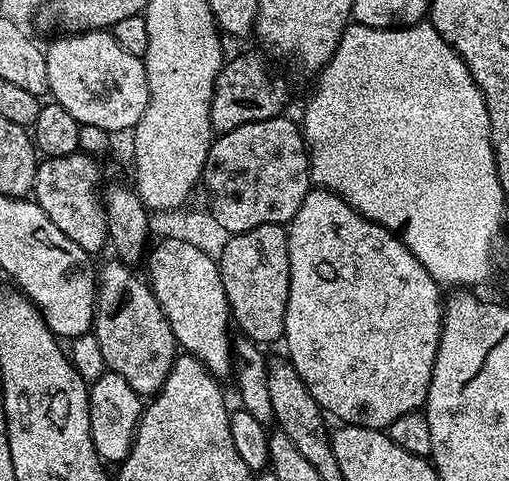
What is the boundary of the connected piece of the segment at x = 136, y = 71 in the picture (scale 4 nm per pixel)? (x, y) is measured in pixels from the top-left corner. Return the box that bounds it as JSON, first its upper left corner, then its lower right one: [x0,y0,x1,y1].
[45,30,149,131]

